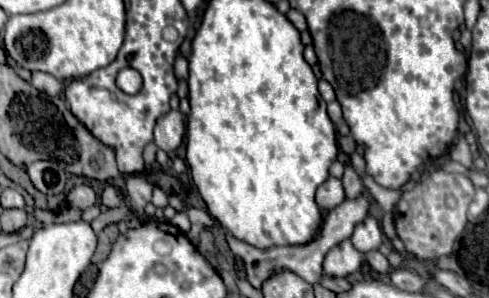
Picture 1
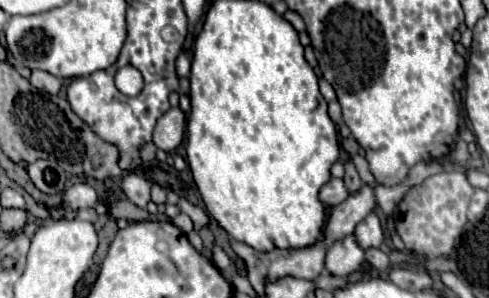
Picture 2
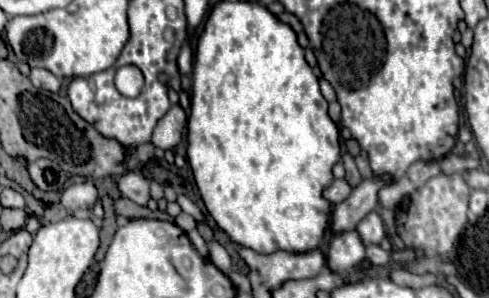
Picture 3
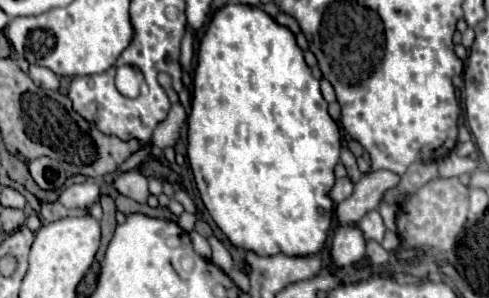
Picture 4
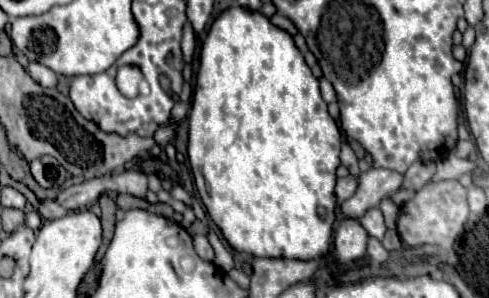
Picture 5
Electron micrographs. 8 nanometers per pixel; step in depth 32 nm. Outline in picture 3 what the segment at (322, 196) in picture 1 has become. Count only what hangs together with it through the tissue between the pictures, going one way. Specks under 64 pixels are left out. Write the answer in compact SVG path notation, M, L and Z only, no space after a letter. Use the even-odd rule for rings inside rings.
M334 180L328 188L324 188L324 198L330 204L340 204L350 196L350 192L352 192L352 188L348 186L346 180Z

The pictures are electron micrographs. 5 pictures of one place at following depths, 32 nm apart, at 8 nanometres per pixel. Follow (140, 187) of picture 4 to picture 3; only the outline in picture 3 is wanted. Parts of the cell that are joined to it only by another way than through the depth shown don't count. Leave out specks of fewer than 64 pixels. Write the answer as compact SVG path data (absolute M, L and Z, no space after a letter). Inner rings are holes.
M126 172L118 180L118 188L124 196L132 198L138 204L146 204L150 200L150 186L148 180L138 172Z

